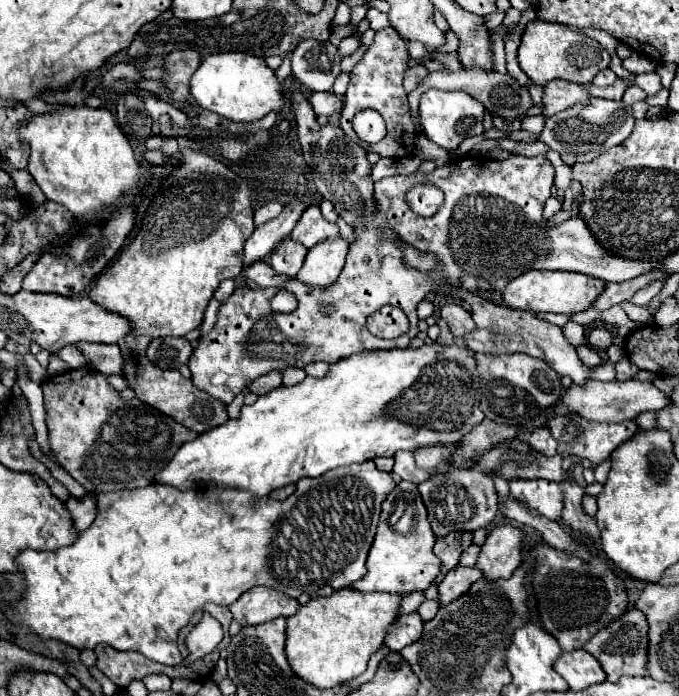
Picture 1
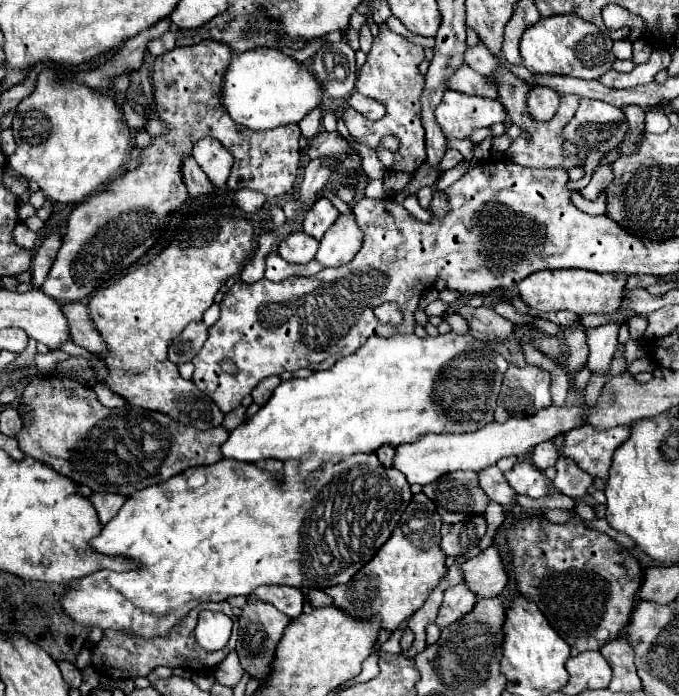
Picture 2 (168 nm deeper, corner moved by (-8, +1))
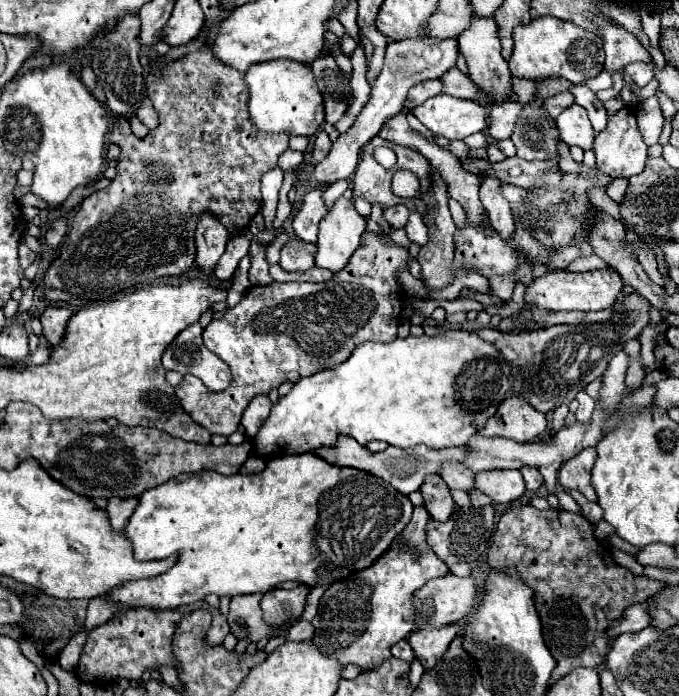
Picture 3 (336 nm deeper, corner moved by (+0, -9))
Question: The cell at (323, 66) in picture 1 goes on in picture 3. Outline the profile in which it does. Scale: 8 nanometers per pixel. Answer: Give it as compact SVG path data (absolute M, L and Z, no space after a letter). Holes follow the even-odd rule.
M321 56L311 62L311 70L315 74L319 92L325 104L325 122L335 124L351 104L351 86L349 74L339 72L335 66L335 58Z

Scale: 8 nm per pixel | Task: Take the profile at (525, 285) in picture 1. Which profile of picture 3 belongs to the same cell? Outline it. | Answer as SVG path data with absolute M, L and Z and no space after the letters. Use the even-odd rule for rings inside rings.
M613 268L593 270L593 272L547 272L541 278L535 278L531 286L525 290L525 302L547 312L563 312L563 310L605 310L611 308L621 294L623 280Z

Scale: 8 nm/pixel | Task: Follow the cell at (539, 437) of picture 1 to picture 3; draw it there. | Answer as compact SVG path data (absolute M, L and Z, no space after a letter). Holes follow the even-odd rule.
M523 466L521 474L525 478L525 484L527 484L529 492L537 492L543 486L543 476L541 476L539 468L535 468L535 466Z

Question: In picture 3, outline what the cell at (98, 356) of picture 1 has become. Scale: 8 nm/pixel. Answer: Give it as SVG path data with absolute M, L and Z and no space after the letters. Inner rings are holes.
M49 306L43 314L41 314L41 324L43 324L43 334L49 340L49 344L57 346L63 336L65 336L65 328L69 318L73 316L73 308L71 306Z

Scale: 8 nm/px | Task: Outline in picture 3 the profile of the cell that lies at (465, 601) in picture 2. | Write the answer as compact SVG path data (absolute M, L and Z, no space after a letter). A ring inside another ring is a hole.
M449 624L447 628L431 628L431 630L419 630L409 636L409 644L415 652L415 656L423 662L425 670L433 668L437 658L443 656L451 640L461 632L463 624Z

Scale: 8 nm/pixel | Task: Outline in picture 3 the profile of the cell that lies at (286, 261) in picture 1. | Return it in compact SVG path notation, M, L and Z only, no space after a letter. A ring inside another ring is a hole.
M291 238L281 250L279 266L283 270L309 270L315 266L315 254L317 254L315 244Z

